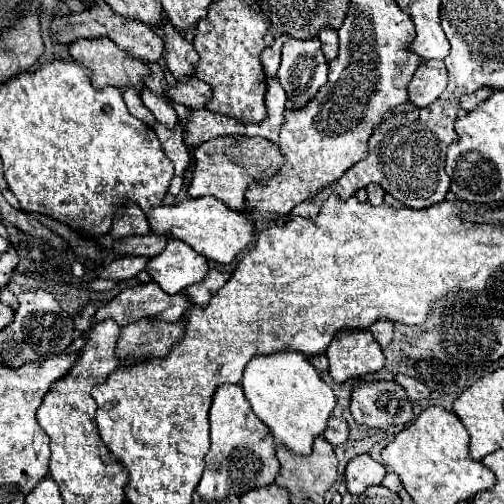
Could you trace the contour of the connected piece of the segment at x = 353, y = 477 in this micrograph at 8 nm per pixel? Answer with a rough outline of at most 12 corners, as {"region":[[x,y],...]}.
{"region":[[369,454],[351,458],[345,470],[347,490],[363,494],[381,484],[385,466]]}

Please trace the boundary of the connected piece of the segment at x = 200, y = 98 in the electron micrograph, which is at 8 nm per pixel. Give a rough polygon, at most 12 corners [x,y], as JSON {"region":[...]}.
{"region":[[199,78],[169,88],[169,98],[199,110],[213,88]]}

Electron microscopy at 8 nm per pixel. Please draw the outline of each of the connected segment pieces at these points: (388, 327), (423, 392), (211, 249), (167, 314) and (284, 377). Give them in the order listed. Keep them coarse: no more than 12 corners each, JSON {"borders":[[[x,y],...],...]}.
{"borders":[[[375,322],[369,328],[375,342],[387,348],[393,342],[393,324]],[[401,376],[395,380],[411,400],[427,400],[431,390],[423,382]],[[187,198],[147,214],[209,260],[229,264],[255,222],[219,198]],[[155,282],[117,294],[97,310],[119,328],[145,318],[177,322],[191,302]],[[291,350],[255,356],[241,384],[255,416],[309,456],[335,396]]]}

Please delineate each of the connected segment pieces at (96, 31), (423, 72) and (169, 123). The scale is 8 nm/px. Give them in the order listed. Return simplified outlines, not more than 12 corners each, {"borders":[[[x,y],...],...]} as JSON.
{"borders":[[[109,6],[55,18],[61,42],[113,38],[131,58],[159,62],[165,42]],[[423,60],[409,102],[429,106],[447,88],[443,60]],[[149,88],[141,100],[159,124],[175,130],[179,118],[165,98],[157,98]]]}

